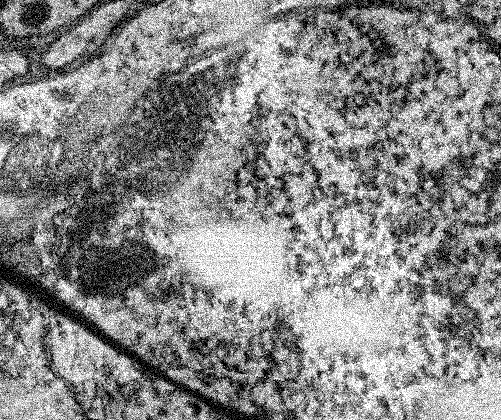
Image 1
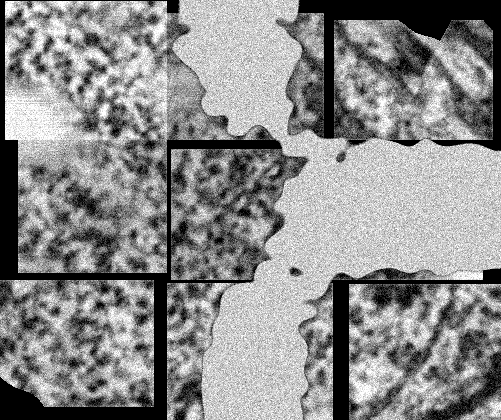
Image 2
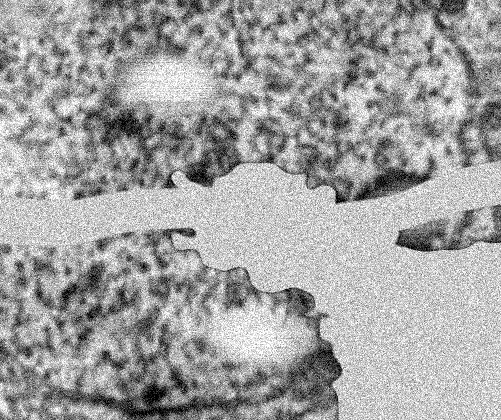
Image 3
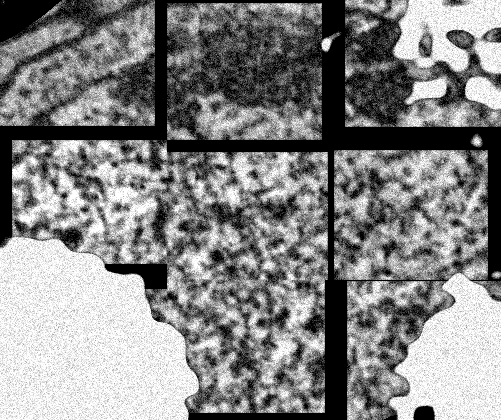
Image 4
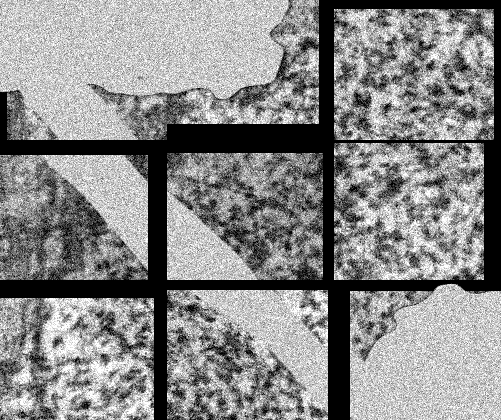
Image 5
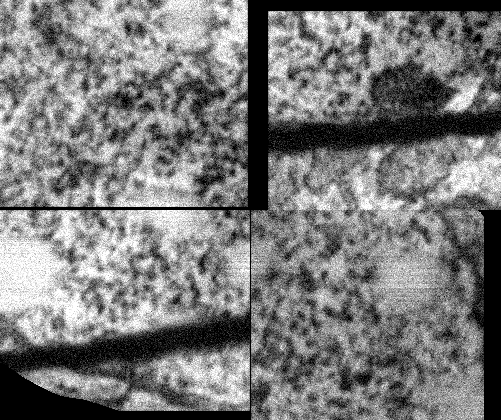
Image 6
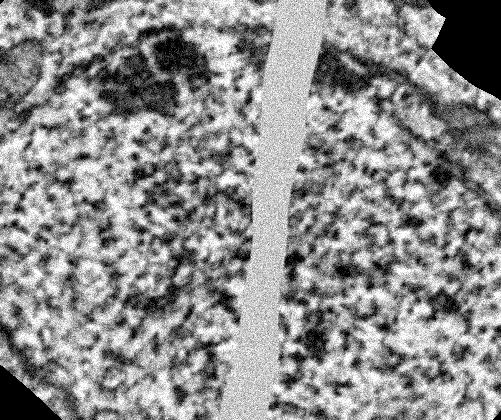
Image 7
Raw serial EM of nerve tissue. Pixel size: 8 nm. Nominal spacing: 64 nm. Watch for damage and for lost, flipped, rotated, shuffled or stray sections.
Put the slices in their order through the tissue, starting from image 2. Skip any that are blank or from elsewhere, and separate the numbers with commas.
2, 4, 6, 1, 5, 3, 7

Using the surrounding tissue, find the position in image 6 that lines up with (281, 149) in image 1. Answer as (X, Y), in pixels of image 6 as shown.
(198, 279)

